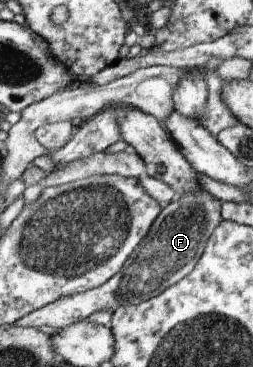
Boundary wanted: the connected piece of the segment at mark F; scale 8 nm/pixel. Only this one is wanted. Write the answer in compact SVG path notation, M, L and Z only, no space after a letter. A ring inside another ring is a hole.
M203 189L188 194L177 195L153 222L153 228L130 255L125 266L112 276L106 284L92 288L77 295L64 296L29 315L17 320L16 326L62 329L70 324L87 319L90 314L100 310L113 310L121 306L144 303L160 296L166 288L180 283L201 260L213 232L220 226L222 201L214 198Z

